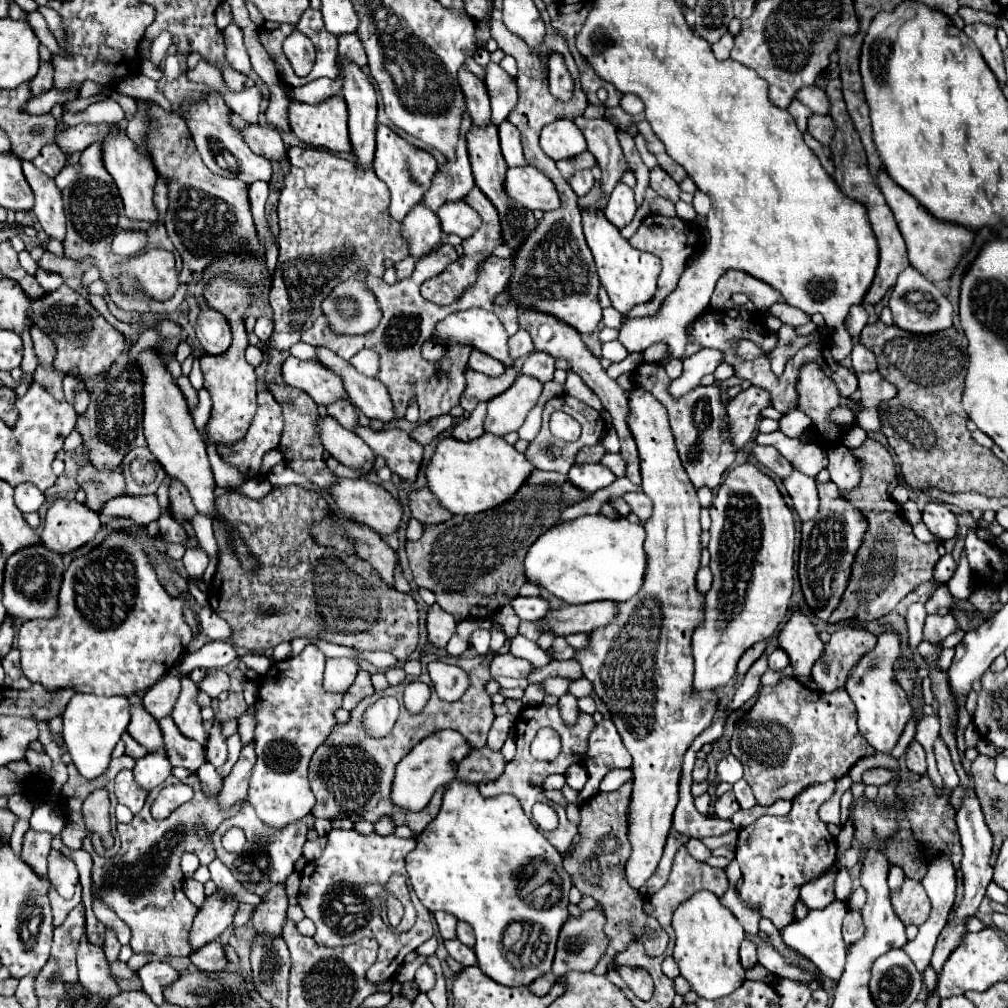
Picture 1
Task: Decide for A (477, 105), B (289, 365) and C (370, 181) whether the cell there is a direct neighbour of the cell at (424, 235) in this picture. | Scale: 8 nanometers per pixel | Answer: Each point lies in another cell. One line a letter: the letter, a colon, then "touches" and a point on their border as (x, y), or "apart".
A: apart
B: apart
C: touches (404, 238)

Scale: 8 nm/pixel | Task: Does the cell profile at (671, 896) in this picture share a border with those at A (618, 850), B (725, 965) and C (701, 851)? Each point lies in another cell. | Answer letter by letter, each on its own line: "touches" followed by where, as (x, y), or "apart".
A: touches (659, 923)
B: touches (680, 904)
C: touches (692, 855)

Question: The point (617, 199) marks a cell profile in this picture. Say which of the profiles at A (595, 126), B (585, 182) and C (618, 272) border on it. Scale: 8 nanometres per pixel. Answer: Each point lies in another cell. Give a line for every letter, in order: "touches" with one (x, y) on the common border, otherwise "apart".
A: touches (609, 194)
B: apart
C: touches (610, 221)

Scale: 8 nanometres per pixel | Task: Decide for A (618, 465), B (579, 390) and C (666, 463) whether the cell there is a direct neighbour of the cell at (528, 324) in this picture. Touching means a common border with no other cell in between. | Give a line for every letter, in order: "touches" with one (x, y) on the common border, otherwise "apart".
A: touches (624, 462)
B: touches (588, 387)
C: touches (634, 440)

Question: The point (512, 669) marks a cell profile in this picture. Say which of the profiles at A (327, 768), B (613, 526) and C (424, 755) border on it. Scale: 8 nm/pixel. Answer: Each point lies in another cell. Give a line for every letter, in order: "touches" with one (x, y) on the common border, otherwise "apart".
A: touches (489, 671)
B: apart
C: apart

